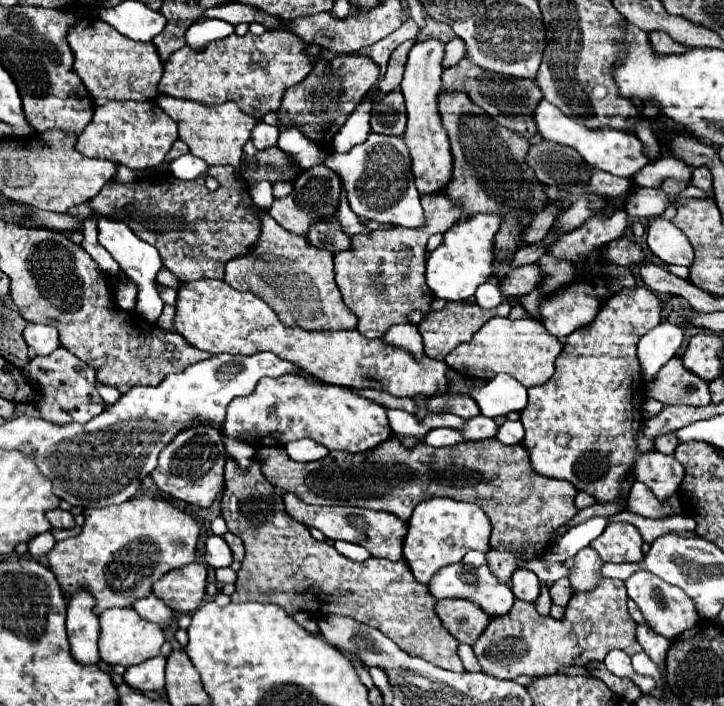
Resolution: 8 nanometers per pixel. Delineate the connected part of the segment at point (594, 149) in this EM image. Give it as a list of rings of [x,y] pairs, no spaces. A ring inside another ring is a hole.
[[[544,99],[536,105],[532,119],[534,119],[538,135],[542,139],[576,149],[584,157],[586,163],[590,163],[592,167],[598,167],[602,171],[608,171],[612,175],[634,175],[650,161],[648,157],[644,157],[642,143],[636,135],[616,131],[616,129],[588,129],[588,127],[582,127],[582,125],[574,123],[570,117],[566,117],[558,107],[552,107],[552,103],[548,103]]]

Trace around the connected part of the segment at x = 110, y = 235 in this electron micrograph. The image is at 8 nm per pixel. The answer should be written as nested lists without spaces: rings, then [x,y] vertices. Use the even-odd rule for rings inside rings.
[[[98,219],[98,241],[118,261],[124,275],[140,289],[154,287],[154,277],[164,269],[164,261],[156,247],[138,239],[124,223]]]

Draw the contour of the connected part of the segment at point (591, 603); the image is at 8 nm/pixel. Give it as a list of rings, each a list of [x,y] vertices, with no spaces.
[[[606,579],[596,587],[596,591],[572,595],[570,601],[572,603],[568,603],[566,617],[560,621],[540,617],[532,603],[520,599],[516,599],[508,615],[492,617],[484,633],[472,645],[482,673],[498,679],[516,679],[520,675],[542,677],[554,675],[560,667],[584,667],[590,659],[604,661],[610,649],[620,649],[626,655],[642,651],[636,639],[638,625],[628,613],[624,581]]]

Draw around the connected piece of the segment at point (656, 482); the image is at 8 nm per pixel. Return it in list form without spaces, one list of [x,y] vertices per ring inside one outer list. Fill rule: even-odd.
[[[660,451],[642,453],[636,463],[636,481],[642,481],[656,497],[672,497],[678,493],[684,481],[684,467],[674,459],[674,455],[664,455]]]

